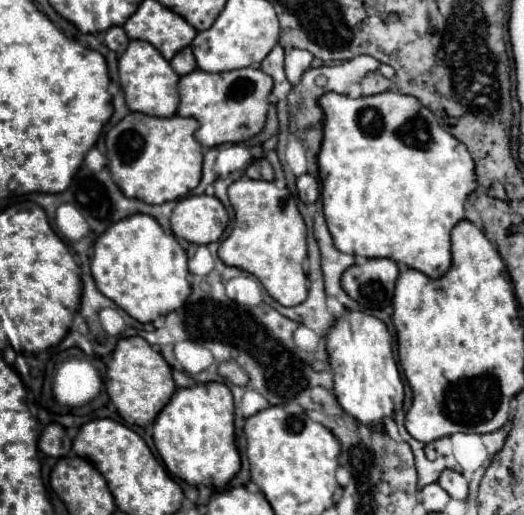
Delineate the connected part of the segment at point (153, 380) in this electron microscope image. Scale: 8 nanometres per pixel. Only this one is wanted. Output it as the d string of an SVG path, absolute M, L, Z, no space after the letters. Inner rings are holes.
M128 337L120 339L112 353L112 361L108 363L106 391L110 393L110 399L120 417L128 425L148 427L172 399L172 395L176 393L176 385L172 381L172 369L162 359L162 355L154 351L142 337Z

